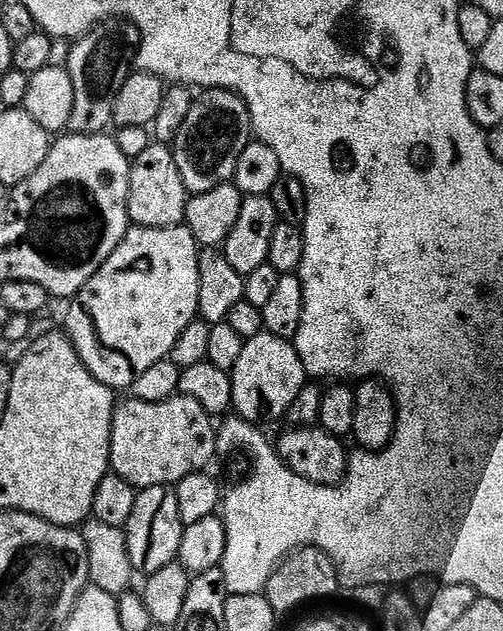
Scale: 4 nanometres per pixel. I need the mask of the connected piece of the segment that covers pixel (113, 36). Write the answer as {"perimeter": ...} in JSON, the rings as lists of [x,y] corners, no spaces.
{"perimeter":[[[103,19],[94,26],[90,32],[77,38],[69,46],[70,58],[64,61],[64,68],[70,73],[72,79],[72,119],[68,119],[66,129],[70,133],[92,135],[105,134],[106,128],[114,125],[114,108],[116,95],[120,95],[120,87],[130,78],[132,66],[130,60],[134,52],[139,52],[142,44],[140,31],[133,21],[110,21]]]}

